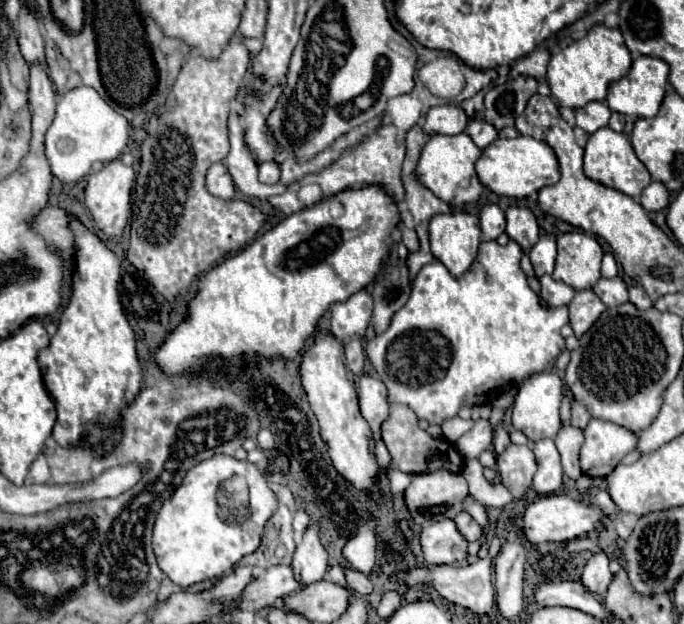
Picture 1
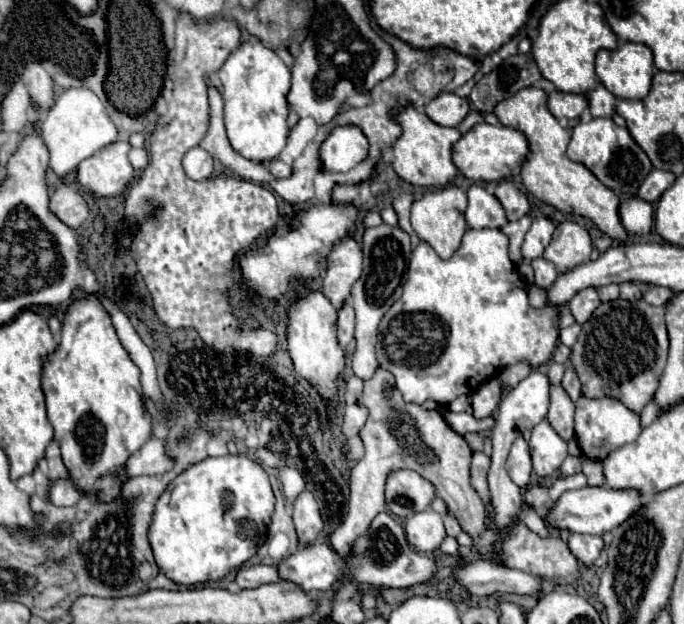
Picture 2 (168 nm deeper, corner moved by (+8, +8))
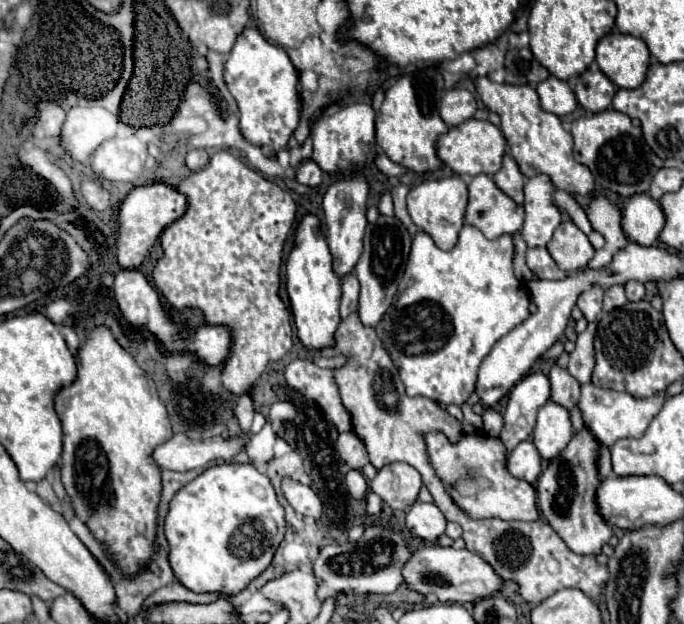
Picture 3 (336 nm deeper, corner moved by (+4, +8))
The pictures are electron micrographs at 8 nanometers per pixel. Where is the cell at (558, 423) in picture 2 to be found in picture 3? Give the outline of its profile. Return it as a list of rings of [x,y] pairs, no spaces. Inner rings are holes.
[[[558,365],[552,367],[550,371],[550,383],[552,383],[552,401],[558,403],[560,407],[566,407],[568,411],[572,411],[578,405],[580,399],[580,385],[578,381],[566,371],[560,369]]]

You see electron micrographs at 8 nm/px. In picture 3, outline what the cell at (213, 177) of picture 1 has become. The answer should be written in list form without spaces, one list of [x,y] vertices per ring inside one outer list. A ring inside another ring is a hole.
[[[190,149],[186,155],[186,167],[190,171],[198,171],[202,167],[206,167],[210,161],[210,155],[206,149]]]

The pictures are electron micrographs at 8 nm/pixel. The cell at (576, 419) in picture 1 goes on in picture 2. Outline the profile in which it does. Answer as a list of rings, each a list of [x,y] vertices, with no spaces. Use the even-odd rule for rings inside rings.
[[[570,361],[566,363],[566,371],[564,371],[564,379],[562,379],[562,387],[566,389],[566,393],[570,395],[570,399],[572,401],[578,401],[578,397],[582,395],[582,391],[580,391],[580,379],[578,379],[578,375],[576,375],[576,369],[572,369],[572,365],[570,365]]]

